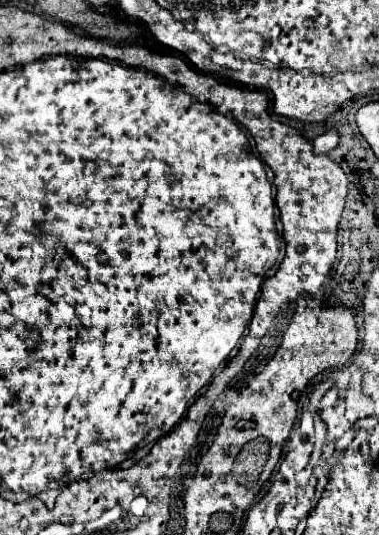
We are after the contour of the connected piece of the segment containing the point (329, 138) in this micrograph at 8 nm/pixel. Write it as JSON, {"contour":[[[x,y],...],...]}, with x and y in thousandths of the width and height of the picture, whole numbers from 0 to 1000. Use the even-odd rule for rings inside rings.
{"contour":[[[865,243],[860,250],[850,250],[828,262],[828,284],[834,288],[865,288],[865,280],[876,280],[887,269],[892,269],[892,247]]]}

